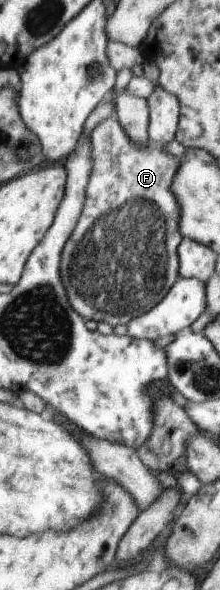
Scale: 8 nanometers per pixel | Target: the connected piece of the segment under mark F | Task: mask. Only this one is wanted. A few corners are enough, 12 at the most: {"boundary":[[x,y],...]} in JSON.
{"boundary":[[92,130],[61,255],[69,302],[115,326],[179,278],[179,159]]}

